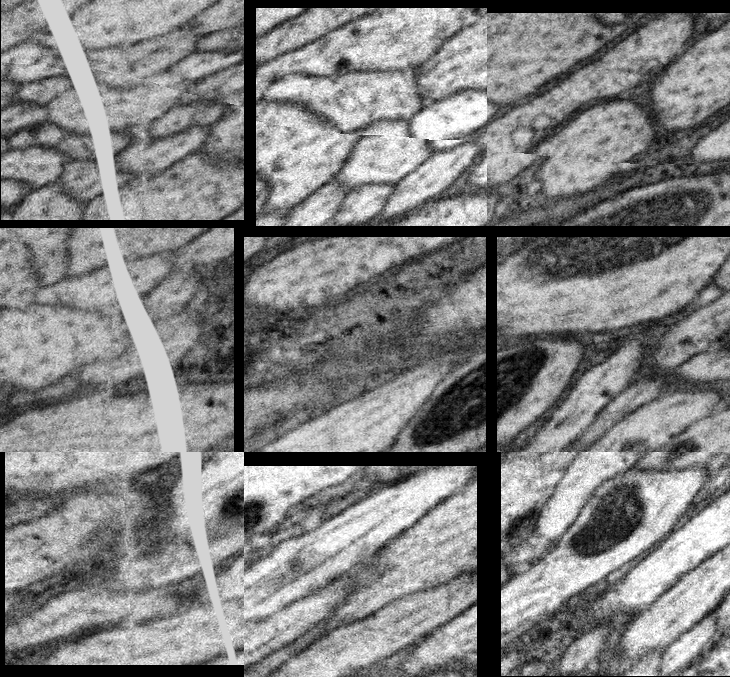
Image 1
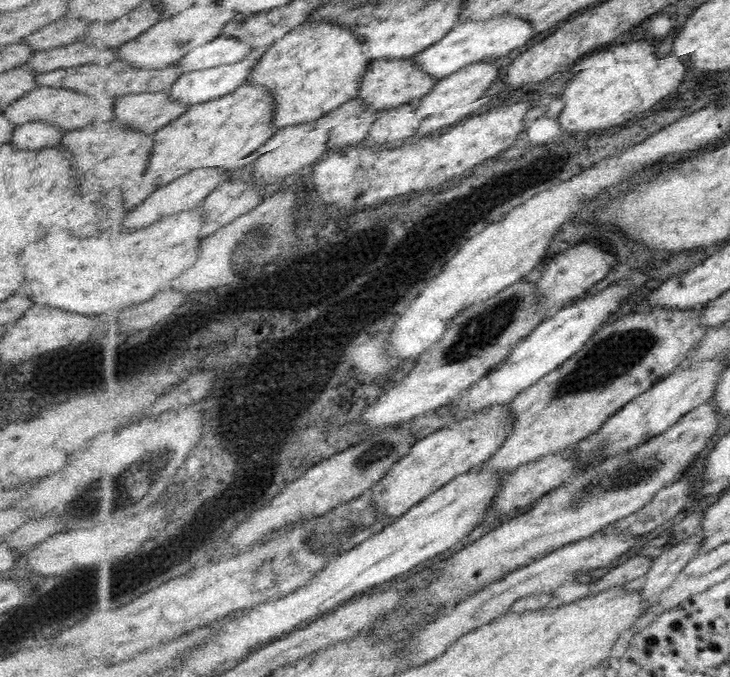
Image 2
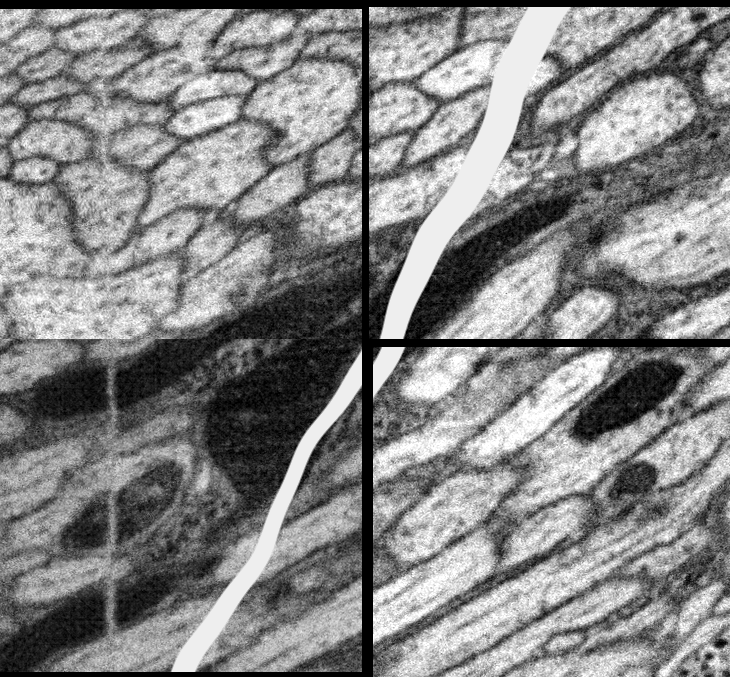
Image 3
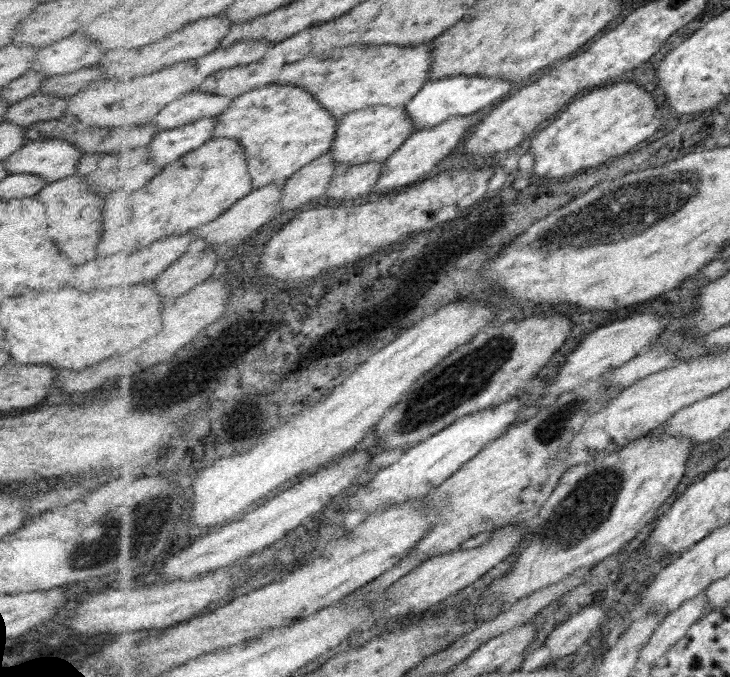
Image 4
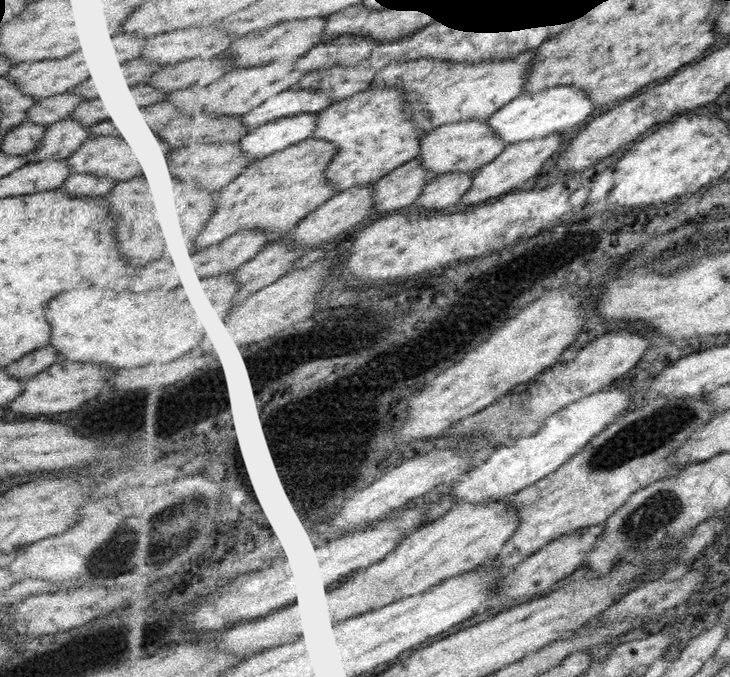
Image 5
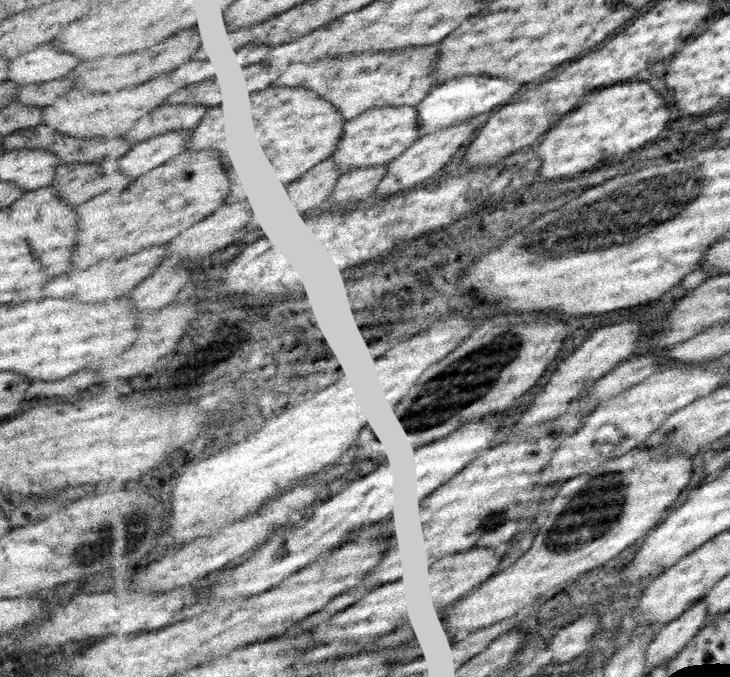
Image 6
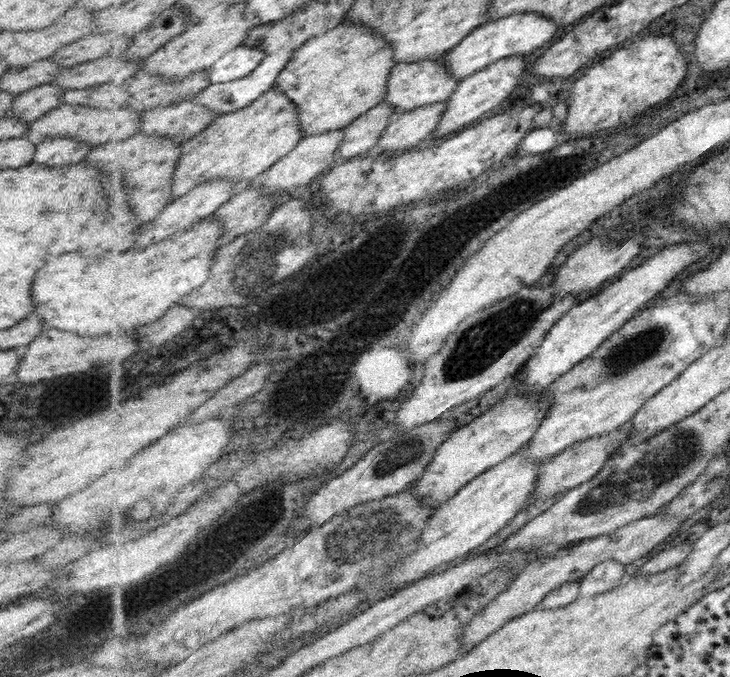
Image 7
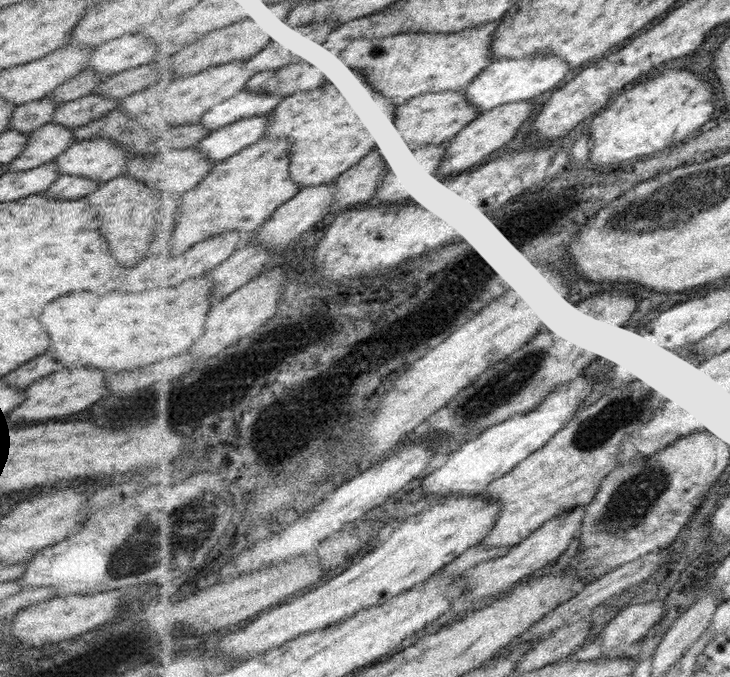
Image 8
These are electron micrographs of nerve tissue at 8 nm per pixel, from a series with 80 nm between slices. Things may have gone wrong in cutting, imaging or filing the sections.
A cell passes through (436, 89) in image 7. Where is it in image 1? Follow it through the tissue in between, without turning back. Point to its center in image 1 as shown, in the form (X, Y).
(385, 158)

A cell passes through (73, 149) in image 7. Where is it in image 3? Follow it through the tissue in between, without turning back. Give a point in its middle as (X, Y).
(32, 170)

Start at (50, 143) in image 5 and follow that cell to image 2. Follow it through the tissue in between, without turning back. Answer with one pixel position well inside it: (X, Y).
(6, 87)

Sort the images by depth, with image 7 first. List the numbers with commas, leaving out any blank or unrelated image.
7, 2, 3, 5, 8, 4, 6, 1

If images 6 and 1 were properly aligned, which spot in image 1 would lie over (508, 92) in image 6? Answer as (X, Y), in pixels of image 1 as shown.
(498, 106)

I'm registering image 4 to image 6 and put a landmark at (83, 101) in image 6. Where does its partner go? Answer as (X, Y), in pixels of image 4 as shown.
(96, 97)

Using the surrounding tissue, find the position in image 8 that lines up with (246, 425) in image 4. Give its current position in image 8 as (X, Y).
(284, 433)

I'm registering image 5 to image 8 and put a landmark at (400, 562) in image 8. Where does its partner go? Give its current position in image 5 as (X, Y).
(401, 575)

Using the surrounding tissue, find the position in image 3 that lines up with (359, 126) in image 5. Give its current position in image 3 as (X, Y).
(276, 110)

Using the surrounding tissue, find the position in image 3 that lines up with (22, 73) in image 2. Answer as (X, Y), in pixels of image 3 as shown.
(24, 102)

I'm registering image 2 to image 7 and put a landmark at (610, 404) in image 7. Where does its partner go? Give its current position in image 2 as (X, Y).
(591, 407)

